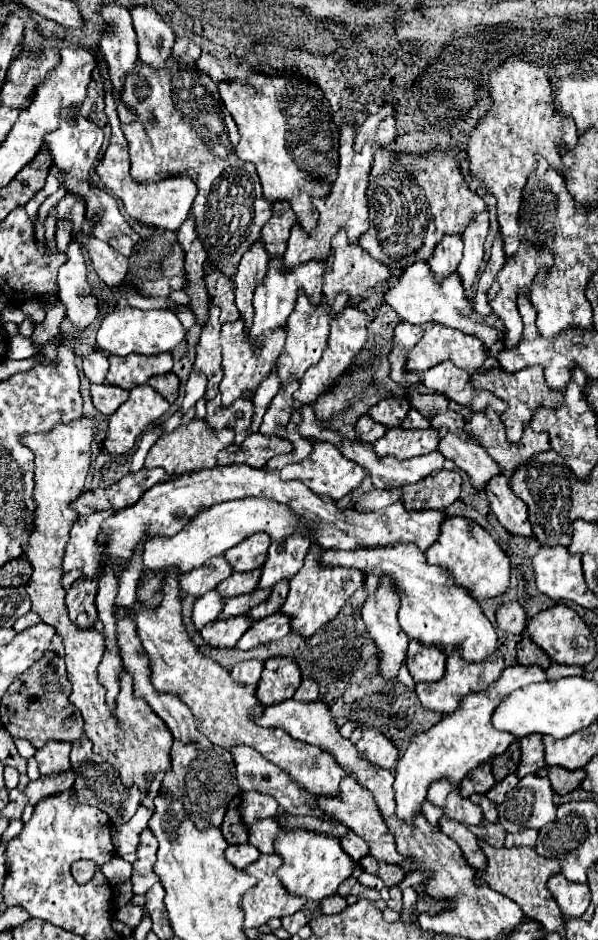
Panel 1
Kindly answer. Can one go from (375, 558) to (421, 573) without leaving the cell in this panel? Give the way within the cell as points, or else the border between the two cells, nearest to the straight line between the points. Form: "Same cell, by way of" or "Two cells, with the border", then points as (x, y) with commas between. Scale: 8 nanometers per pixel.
Same cell, by way of (406, 560)

